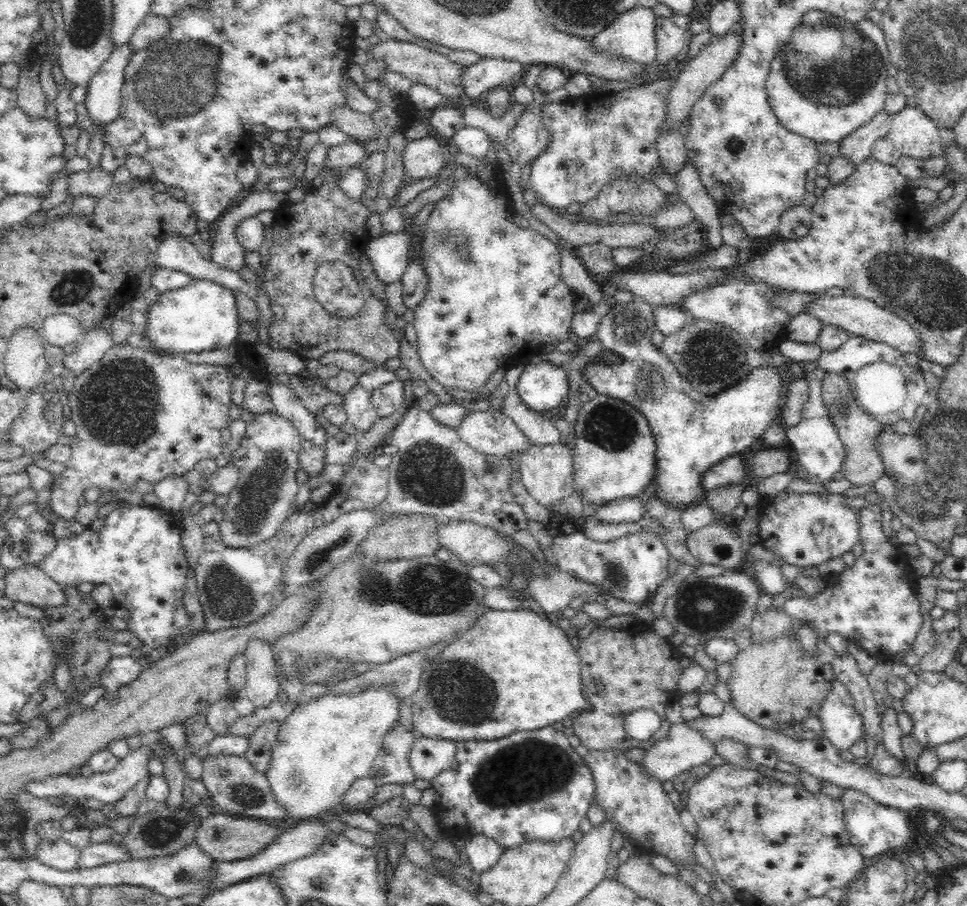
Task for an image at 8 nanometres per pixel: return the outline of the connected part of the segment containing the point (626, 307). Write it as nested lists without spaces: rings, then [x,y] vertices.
[[[636,298],[627,303],[611,306],[609,312],[601,317],[596,339],[602,343],[604,349],[623,355],[626,359],[622,364],[602,366],[592,361],[582,370],[582,376],[599,394],[606,394],[618,398],[634,406],[642,416],[648,419],[652,435],[656,443],[656,475],[658,483],[656,497],[666,505],[686,508],[696,504],[706,497],[707,493],[701,487],[702,477],[708,468],[718,465],[722,460],[737,453],[747,452],[756,438],[762,437],[770,424],[777,422],[781,410],[782,381],[780,372],[774,366],[760,366],[752,370],[735,386],[722,390],[720,393],[704,394],[696,391],[675,368],[675,365],[664,355],[661,349],[652,344],[652,334],[656,328],[653,306],[642,298]]]

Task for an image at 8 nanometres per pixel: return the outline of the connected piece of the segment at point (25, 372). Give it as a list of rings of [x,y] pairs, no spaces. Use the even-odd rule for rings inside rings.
[[[28,326],[20,327],[8,341],[5,374],[18,389],[34,391],[44,384],[43,376],[50,368],[45,345],[40,331]]]

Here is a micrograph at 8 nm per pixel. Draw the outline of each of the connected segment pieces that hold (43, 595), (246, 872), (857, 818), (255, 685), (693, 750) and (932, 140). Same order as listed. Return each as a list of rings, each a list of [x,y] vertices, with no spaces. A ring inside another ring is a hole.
[[[26,564],[16,570],[8,569],[4,578],[4,596],[14,601],[32,604],[46,611],[65,606],[66,595],[62,587],[39,566]]]
[[[325,817],[320,822],[316,822],[316,820],[302,820],[302,822],[286,828],[272,844],[268,844],[256,856],[250,856],[250,858],[244,858],[244,860],[236,860],[236,862],[216,861],[216,878],[212,882],[212,889],[222,889],[238,882],[244,882],[244,880],[249,880],[250,878],[268,874],[276,868],[285,866],[288,862],[305,858],[316,852],[330,834],[331,831],[325,826]]]
[[[844,788],[840,798],[844,807],[844,823],[850,843],[856,848],[858,854],[862,854],[868,862],[878,860],[882,856],[892,854],[898,848],[906,848],[911,835],[909,813],[901,812],[897,808],[879,805],[874,799],[863,792],[853,788]]]
[[[254,638],[248,642],[244,655],[247,679],[243,695],[253,702],[255,708],[268,706],[280,692],[272,647],[269,642]]]
[[[683,722],[672,723],[669,733],[664,738],[655,742],[649,749],[645,749],[644,762],[641,765],[647,774],[651,774],[663,783],[667,780],[672,781],[680,773],[691,768],[706,764],[715,754],[717,754],[715,745],[704,734],[690,728]]]
[[[907,104],[893,114],[887,137],[901,156],[924,160],[942,154],[939,127],[918,107]]]

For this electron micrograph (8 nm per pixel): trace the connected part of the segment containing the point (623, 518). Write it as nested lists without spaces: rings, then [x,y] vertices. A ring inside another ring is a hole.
[[[638,496],[607,502],[599,507],[594,517],[602,523],[624,524],[638,522],[646,513]]]

